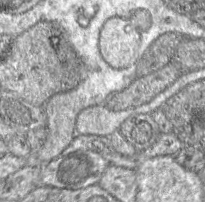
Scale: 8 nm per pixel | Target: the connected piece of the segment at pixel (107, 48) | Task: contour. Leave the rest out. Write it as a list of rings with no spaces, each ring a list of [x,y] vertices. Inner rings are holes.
[[[111,17],[100,31],[101,56],[114,69],[127,68],[136,62],[140,38],[140,33],[129,19]]]

